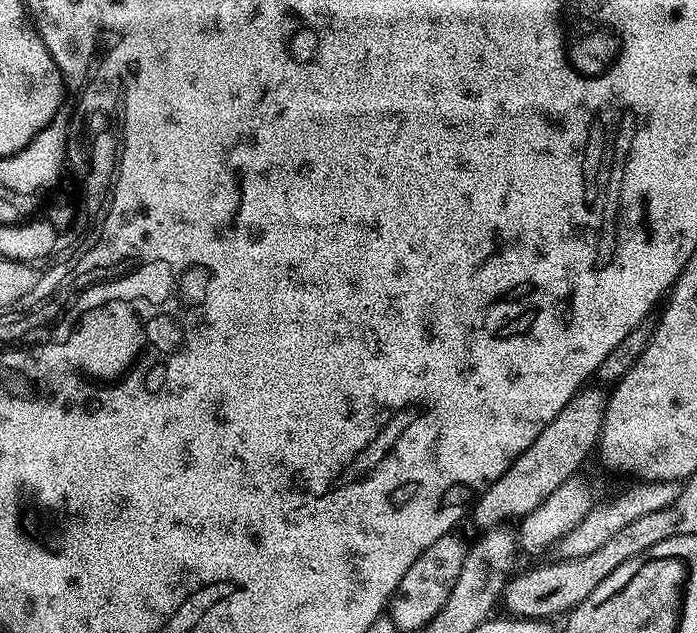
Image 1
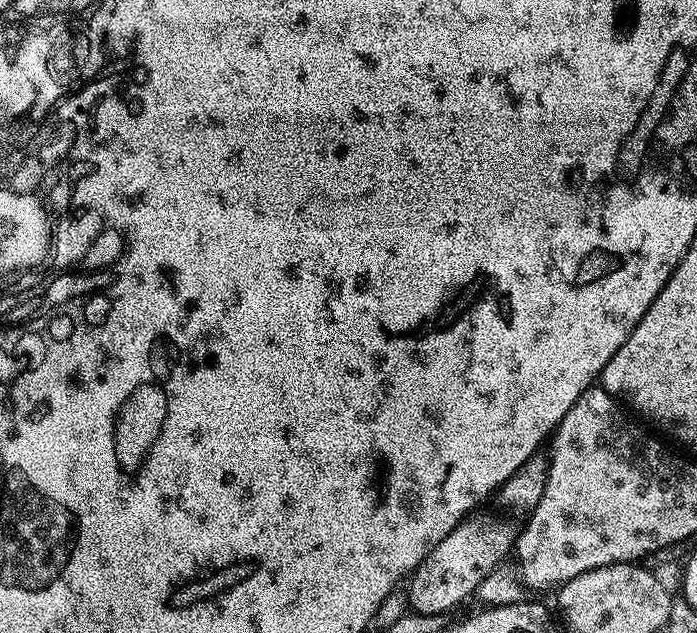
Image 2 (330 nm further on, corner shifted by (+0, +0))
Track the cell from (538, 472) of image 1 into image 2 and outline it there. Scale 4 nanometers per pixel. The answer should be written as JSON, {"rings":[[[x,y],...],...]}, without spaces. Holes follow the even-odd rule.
{"rings":[[[469,515],[466,523],[462,522],[454,530],[450,530],[450,534],[446,534],[446,538],[442,538],[442,542],[438,542],[438,546],[434,546],[434,550],[430,550],[430,554],[416,567],[416,571],[410,577],[412,588],[410,587],[407,593],[408,603],[413,613],[421,616],[441,616],[447,613],[447,608],[462,603],[468,595],[471,597],[482,582],[482,578],[486,578],[486,574],[490,574],[490,570],[494,570],[499,564],[505,563],[507,556],[504,555],[507,552],[509,555],[515,549],[517,525],[512,525],[504,516],[480,515]]]}

